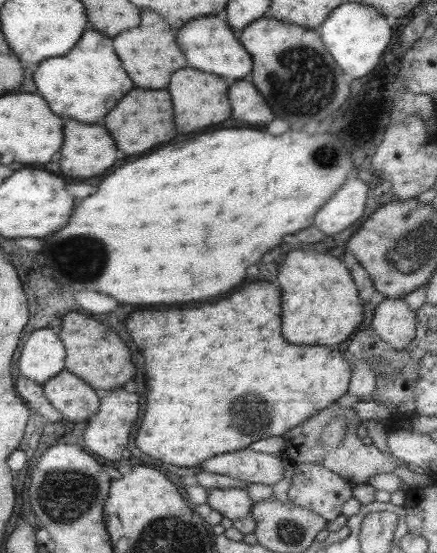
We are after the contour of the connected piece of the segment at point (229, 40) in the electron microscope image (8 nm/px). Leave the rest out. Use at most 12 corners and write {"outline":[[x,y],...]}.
{"outline":[[198,17],[178,31],[190,67],[234,79],[252,71],[230,25]]}

